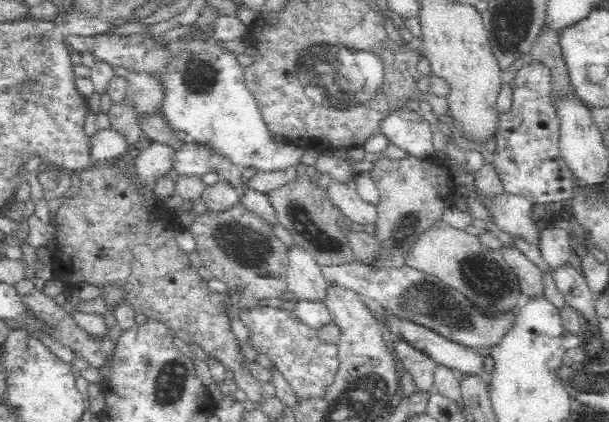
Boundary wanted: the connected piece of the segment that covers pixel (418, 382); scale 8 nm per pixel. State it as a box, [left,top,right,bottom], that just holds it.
[390,340,437,395]

